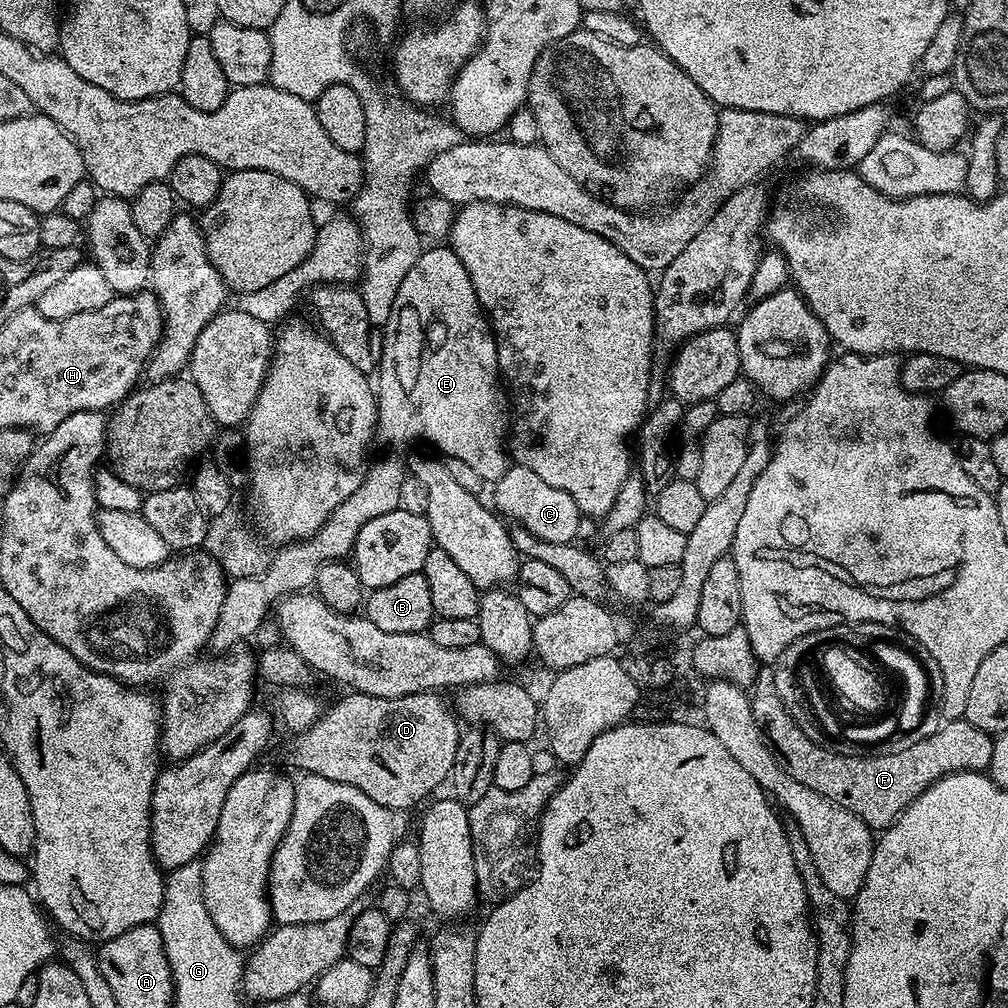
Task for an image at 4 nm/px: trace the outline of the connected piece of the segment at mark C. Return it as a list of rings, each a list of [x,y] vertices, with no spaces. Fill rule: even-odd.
[[[513,463],[506,470],[506,474],[502,474],[502,478],[495,480],[494,488],[496,488],[495,511],[513,525],[525,527],[530,534],[544,542],[570,544],[579,537],[582,514],[574,498],[570,498],[566,490],[558,490],[542,482],[542,478],[534,474],[534,470],[526,470],[526,466]]]

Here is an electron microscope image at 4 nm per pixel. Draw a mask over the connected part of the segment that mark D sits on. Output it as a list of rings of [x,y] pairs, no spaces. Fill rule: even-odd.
[[[353,691],[344,695],[348,696],[342,697],[329,712],[327,709],[317,716],[310,727],[291,737],[288,760],[301,768],[301,773],[330,778],[330,782],[346,782],[346,786],[362,790],[366,798],[374,798],[378,806],[389,810],[412,808],[419,800],[427,801],[433,795],[431,792],[451,777],[462,728],[449,701],[447,704],[440,697],[443,695],[435,691],[406,694],[402,698],[378,698]]]

